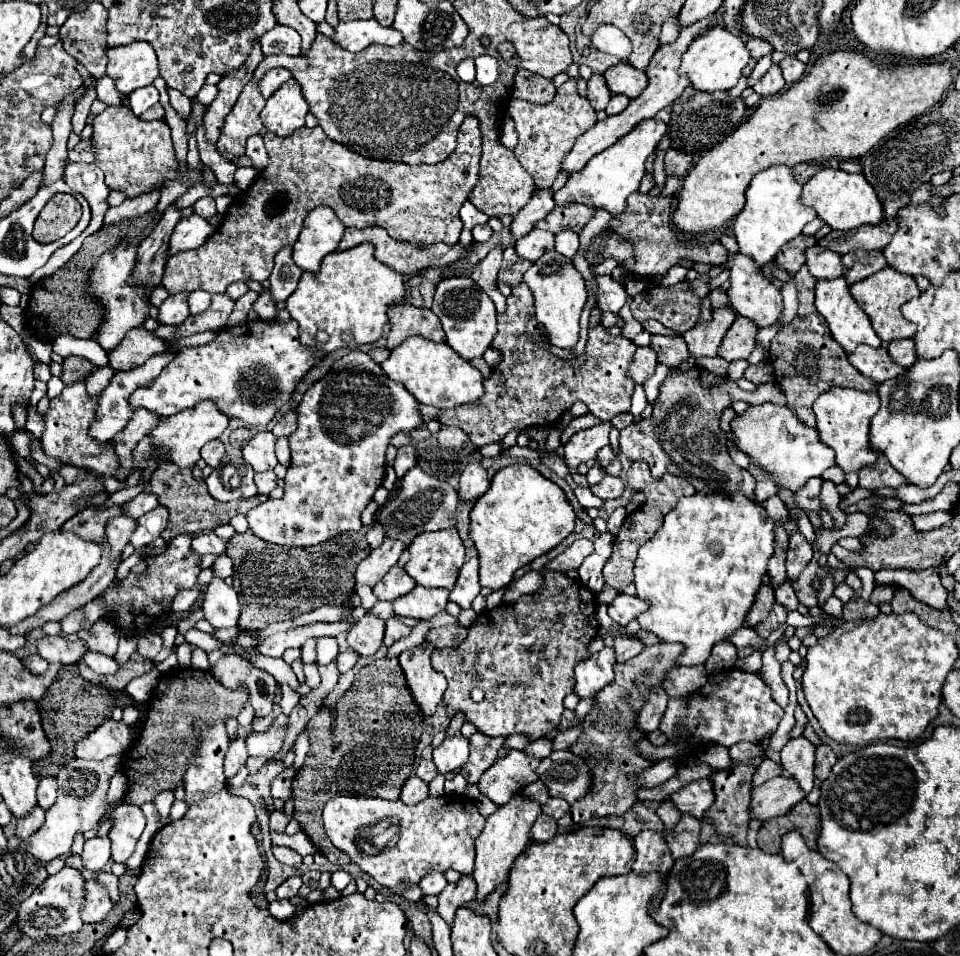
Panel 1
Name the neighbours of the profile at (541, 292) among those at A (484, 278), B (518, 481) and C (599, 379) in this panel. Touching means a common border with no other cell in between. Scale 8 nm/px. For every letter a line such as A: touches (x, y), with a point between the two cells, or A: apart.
A: apart
B: apart
C: touches (534, 312)

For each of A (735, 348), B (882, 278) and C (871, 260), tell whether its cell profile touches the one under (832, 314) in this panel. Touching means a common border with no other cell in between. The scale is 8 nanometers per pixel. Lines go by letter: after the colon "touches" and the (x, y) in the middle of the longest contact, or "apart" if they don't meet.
A: apart
B: touches (865, 314)
C: touches (845, 280)

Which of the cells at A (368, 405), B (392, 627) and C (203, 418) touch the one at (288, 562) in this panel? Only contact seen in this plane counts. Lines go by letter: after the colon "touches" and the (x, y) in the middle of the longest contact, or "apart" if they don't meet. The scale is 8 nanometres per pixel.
A: touches (272, 542)
B: apart
C: apart

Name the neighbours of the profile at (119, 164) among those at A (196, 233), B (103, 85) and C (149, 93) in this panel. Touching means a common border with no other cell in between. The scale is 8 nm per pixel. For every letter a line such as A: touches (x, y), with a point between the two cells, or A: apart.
A: apart
B: touches (116, 105)
C: touches (131, 109)

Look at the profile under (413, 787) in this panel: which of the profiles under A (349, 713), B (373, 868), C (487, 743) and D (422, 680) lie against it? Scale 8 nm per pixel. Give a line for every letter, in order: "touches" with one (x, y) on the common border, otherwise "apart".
A: touches (402, 787)
B: touches (412, 804)
C: apart
D: apart

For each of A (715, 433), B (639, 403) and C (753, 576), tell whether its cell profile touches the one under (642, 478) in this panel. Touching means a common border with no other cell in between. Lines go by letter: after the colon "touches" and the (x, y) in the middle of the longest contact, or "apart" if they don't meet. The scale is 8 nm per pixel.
A: touches (665, 473)
B: apart
C: touches (657, 531)

